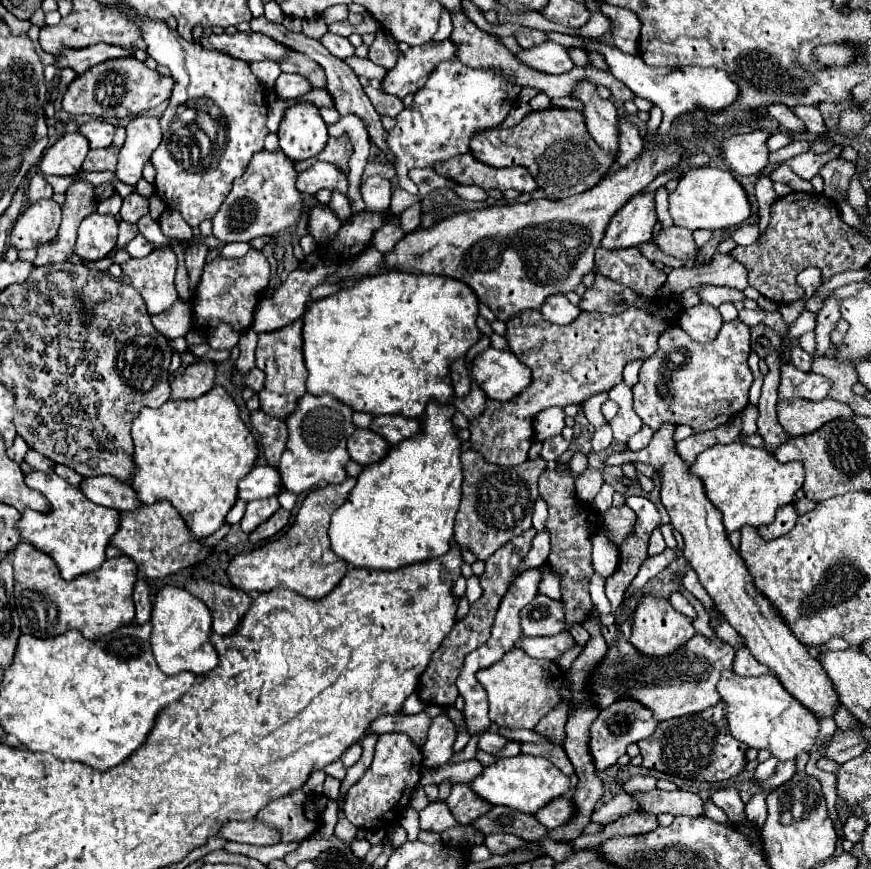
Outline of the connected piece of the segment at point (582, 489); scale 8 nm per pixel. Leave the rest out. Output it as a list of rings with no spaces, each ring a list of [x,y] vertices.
[[[593,467],[585,469],[585,471],[575,479],[575,487],[577,487],[577,497],[579,497],[579,501],[585,503],[585,505],[591,505],[593,499],[595,499],[595,495],[599,493],[601,485],[603,485],[603,475],[601,475],[597,469],[593,469]]]

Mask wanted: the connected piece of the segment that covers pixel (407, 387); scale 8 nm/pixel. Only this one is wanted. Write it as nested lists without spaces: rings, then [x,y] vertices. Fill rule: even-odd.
[[[387,271],[375,277],[363,277],[349,289],[341,289],[325,299],[311,301],[303,313],[303,359],[309,371],[307,391],[311,395],[333,395],[353,411],[371,415],[405,415],[421,419],[425,405],[435,397],[441,403],[451,401],[453,387],[445,381],[449,363],[465,355],[477,343],[481,331],[475,325],[479,301],[469,285],[441,277]]]

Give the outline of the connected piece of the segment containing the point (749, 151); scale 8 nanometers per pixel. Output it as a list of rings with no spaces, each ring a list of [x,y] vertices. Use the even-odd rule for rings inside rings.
[[[757,129],[743,135],[733,135],[723,141],[721,151],[731,171],[739,175],[755,175],[769,163],[767,139],[771,133]]]

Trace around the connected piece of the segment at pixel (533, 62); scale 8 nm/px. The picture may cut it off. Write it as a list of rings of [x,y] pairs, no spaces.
[[[545,41],[541,45],[521,49],[519,53],[515,53],[515,57],[531,69],[551,73],[551,75],[561,75],[561,73],[567,73],[573,69],[573,61],[571,61],[567,49],[553,41]]]

